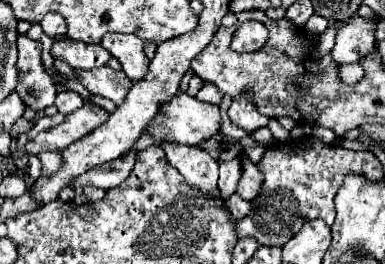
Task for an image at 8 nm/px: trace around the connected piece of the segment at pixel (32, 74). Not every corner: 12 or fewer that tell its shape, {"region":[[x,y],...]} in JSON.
{"region":[[18,36],[16,92],[32,110],[52,106],[56,84],[40,44]]}

